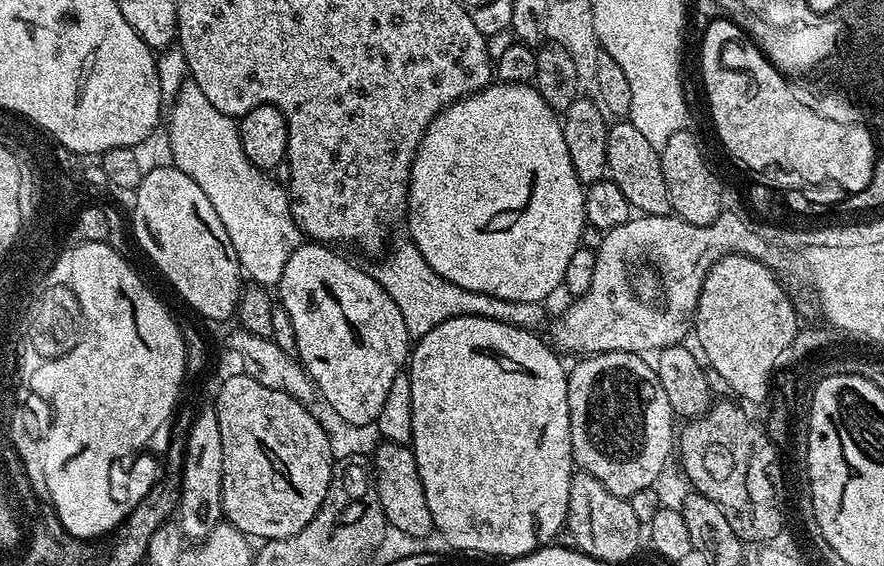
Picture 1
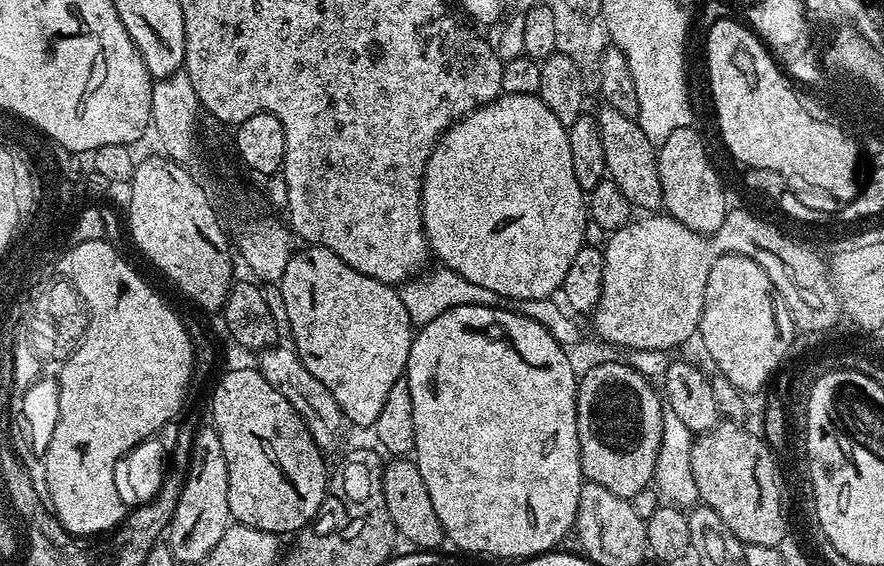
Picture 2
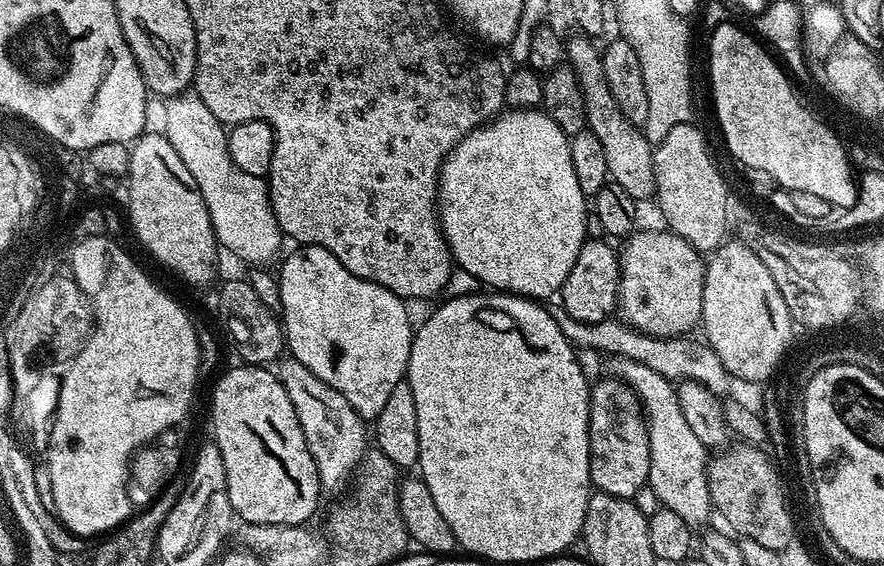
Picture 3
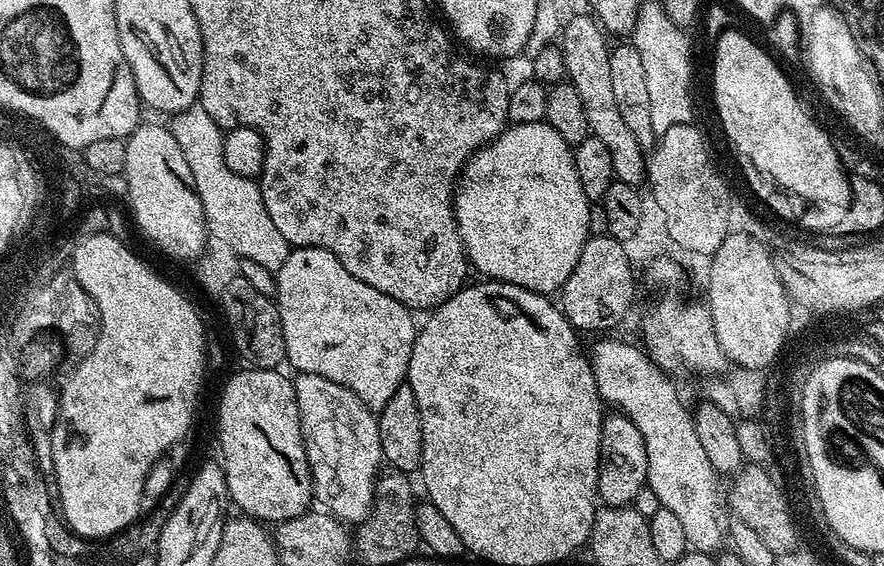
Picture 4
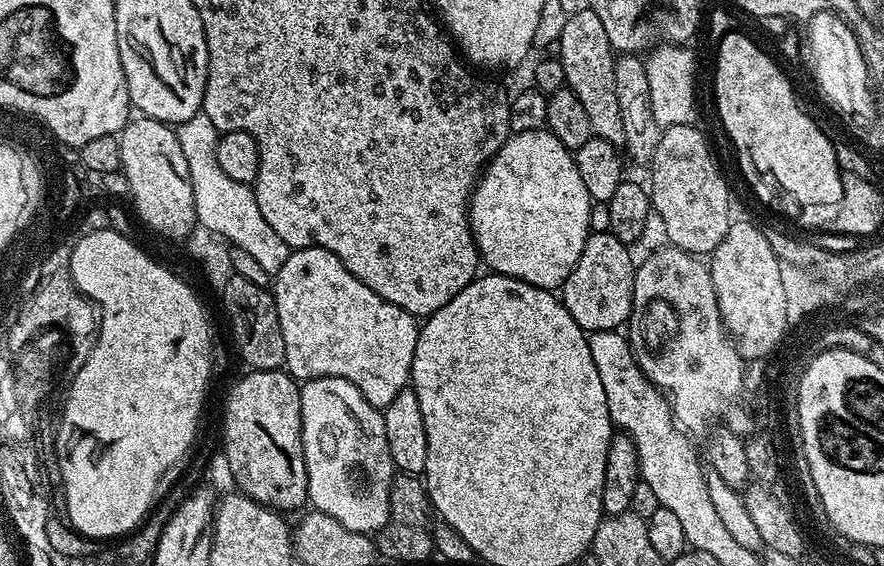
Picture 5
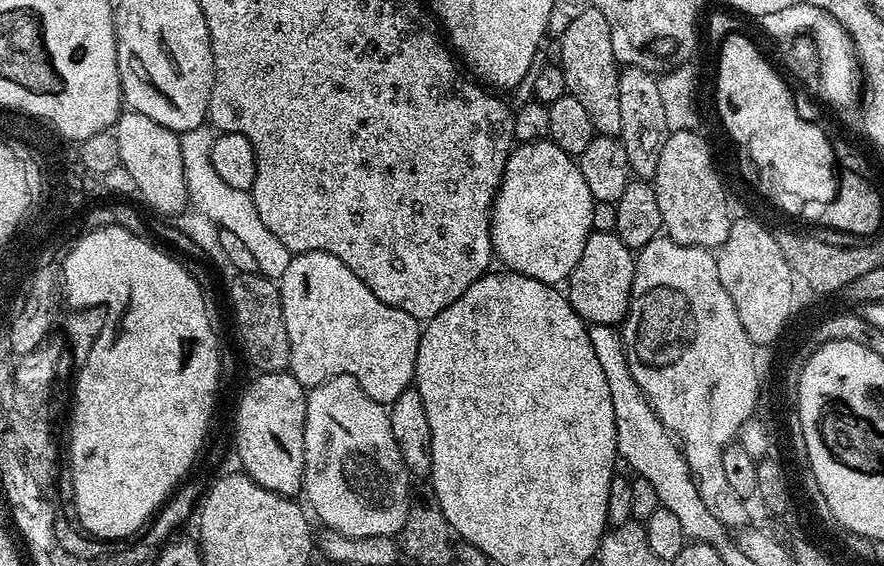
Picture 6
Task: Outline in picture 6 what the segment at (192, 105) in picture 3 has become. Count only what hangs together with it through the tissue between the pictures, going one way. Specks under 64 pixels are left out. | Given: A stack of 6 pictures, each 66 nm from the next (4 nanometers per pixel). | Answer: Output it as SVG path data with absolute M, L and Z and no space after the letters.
M208 126L194 132L179 133L189 207L208 216L220 229L235 233L256 257L259 271L266 277L278 280L286 272L294 254L262 222L251 193L234 189L216 173L210 157L215 137L213 129Z

